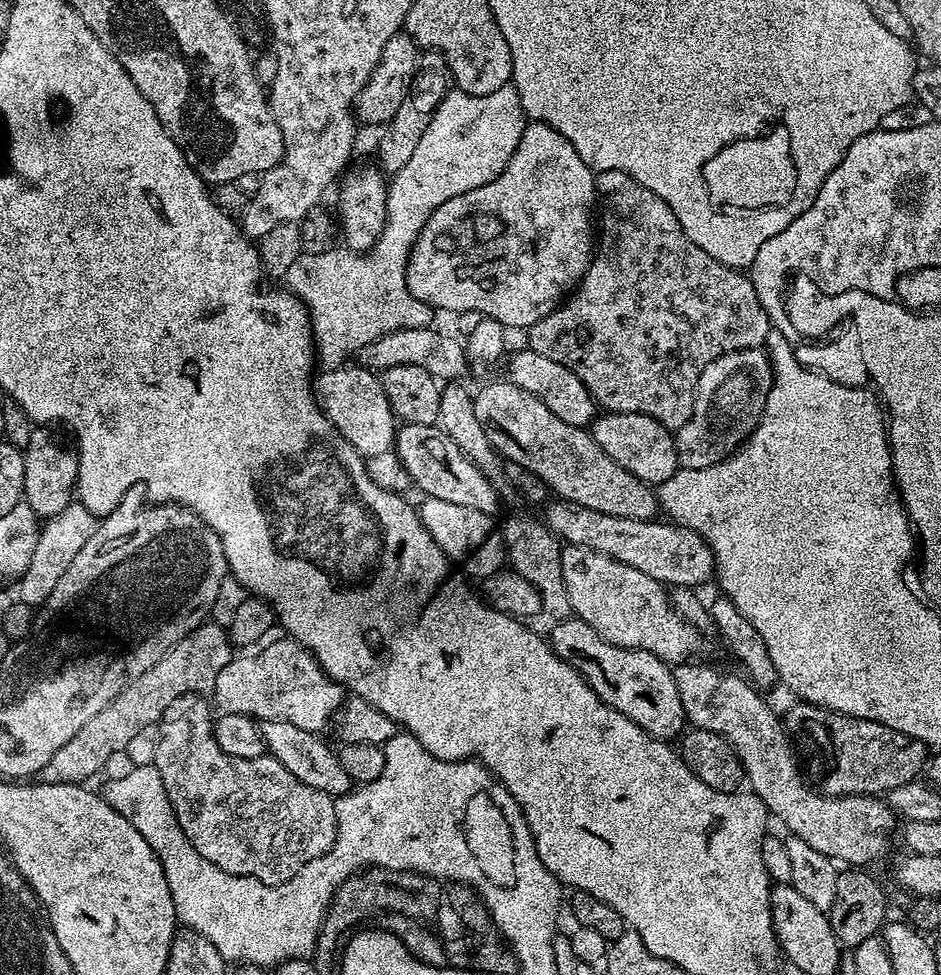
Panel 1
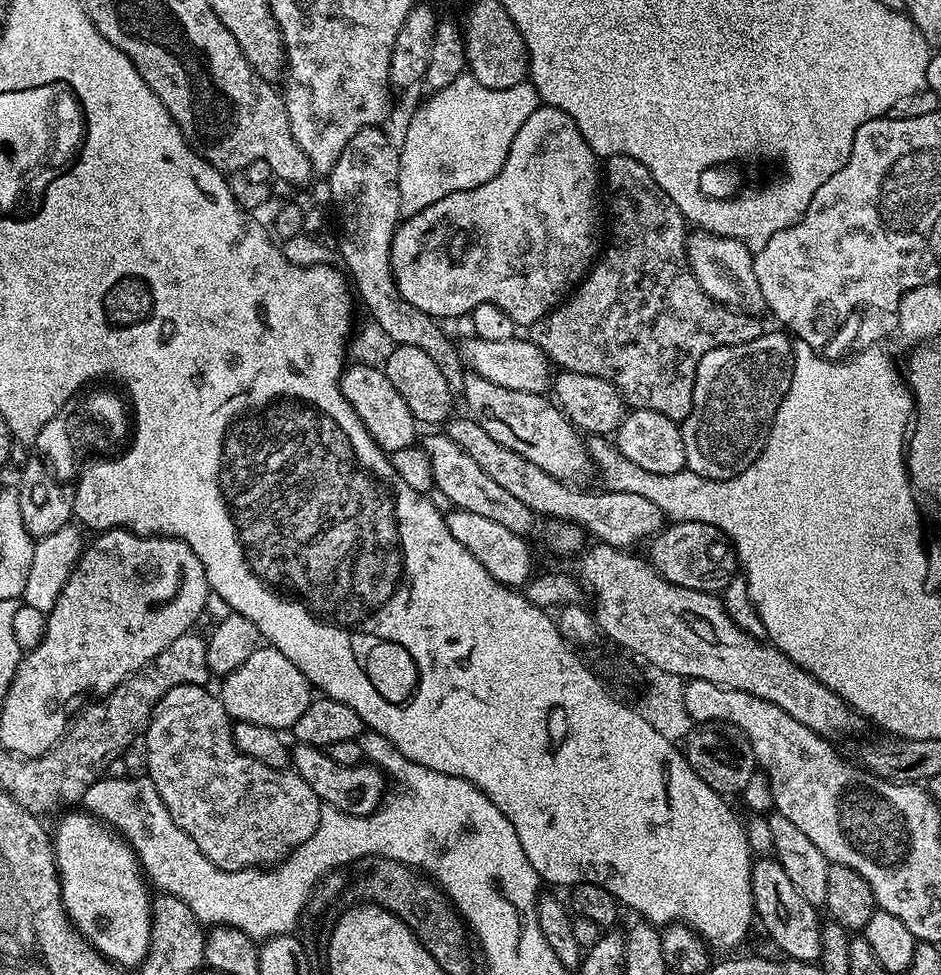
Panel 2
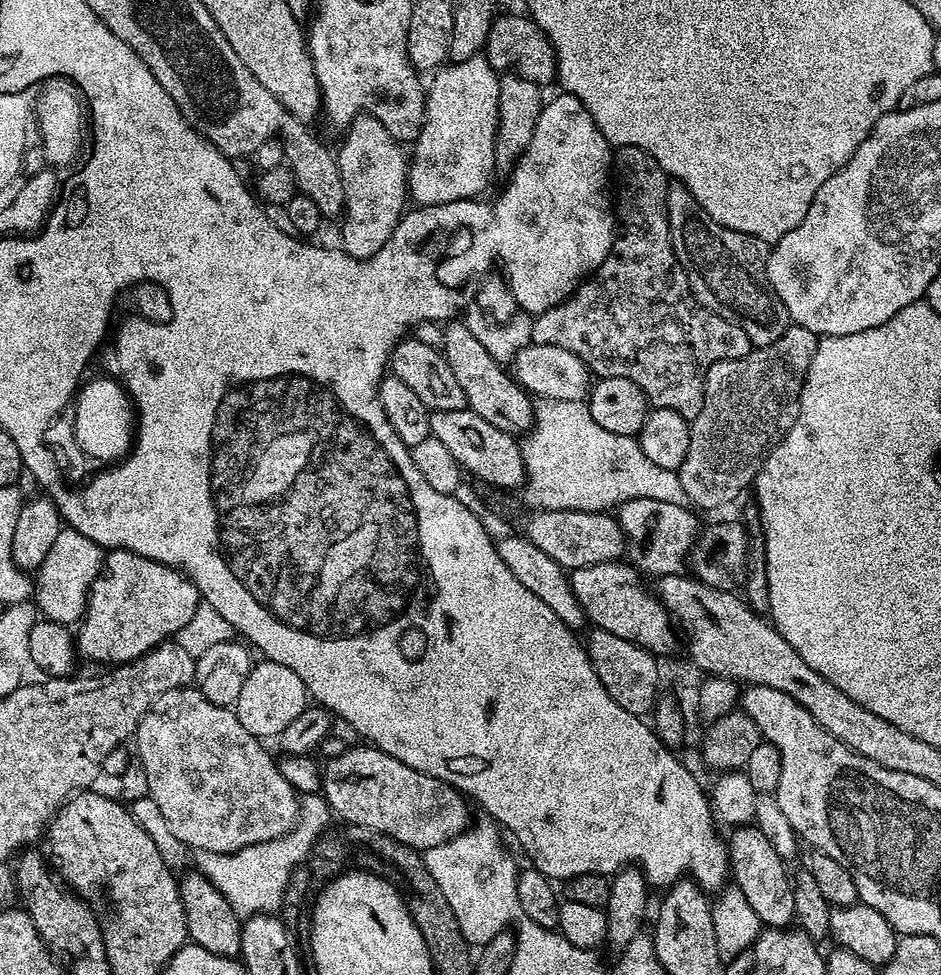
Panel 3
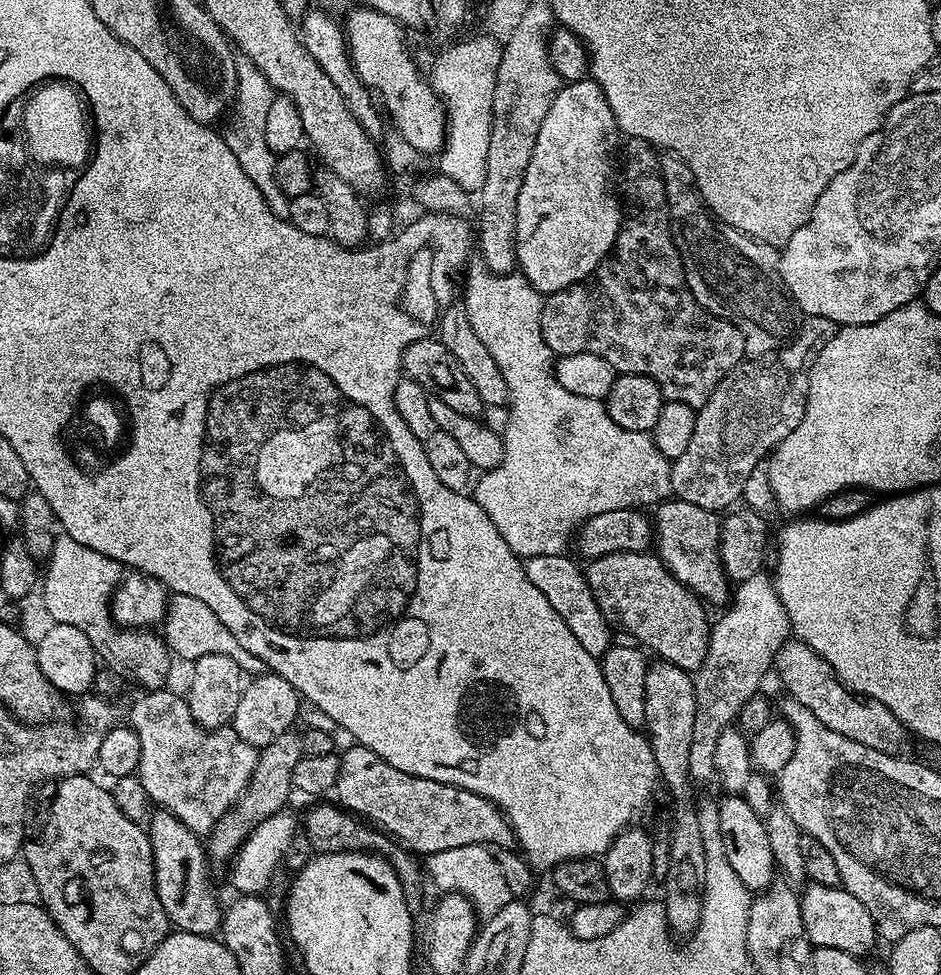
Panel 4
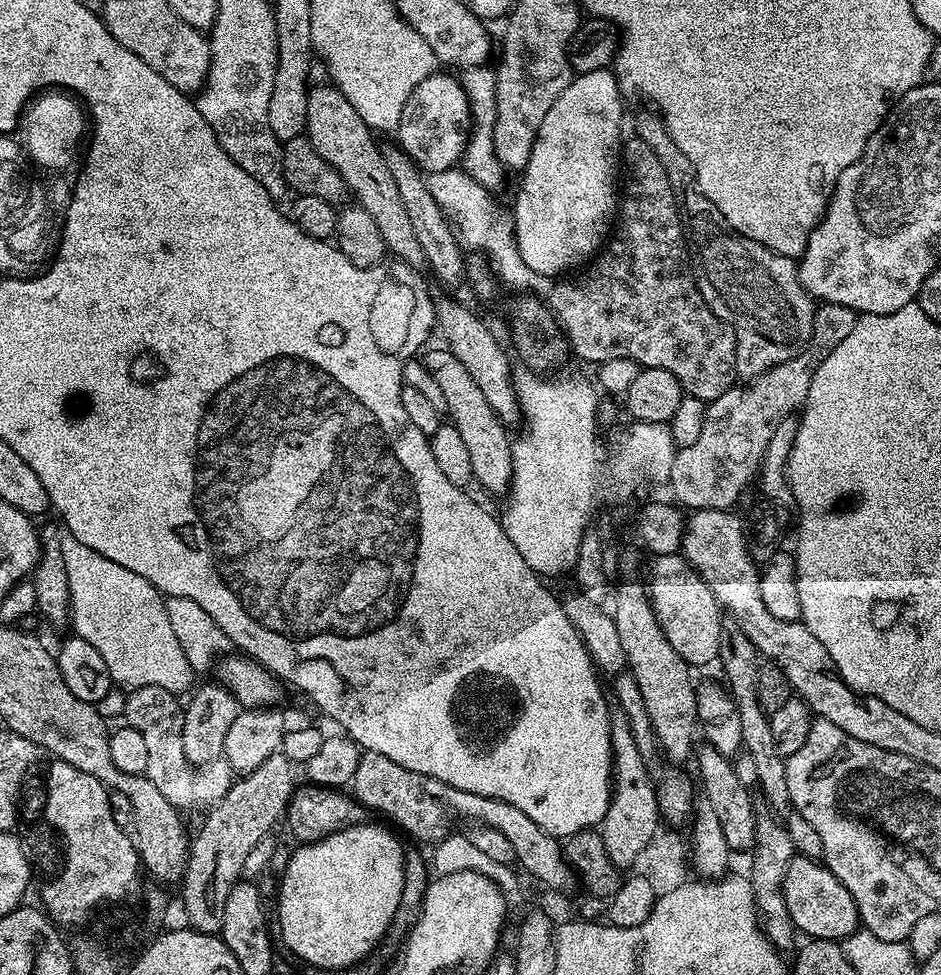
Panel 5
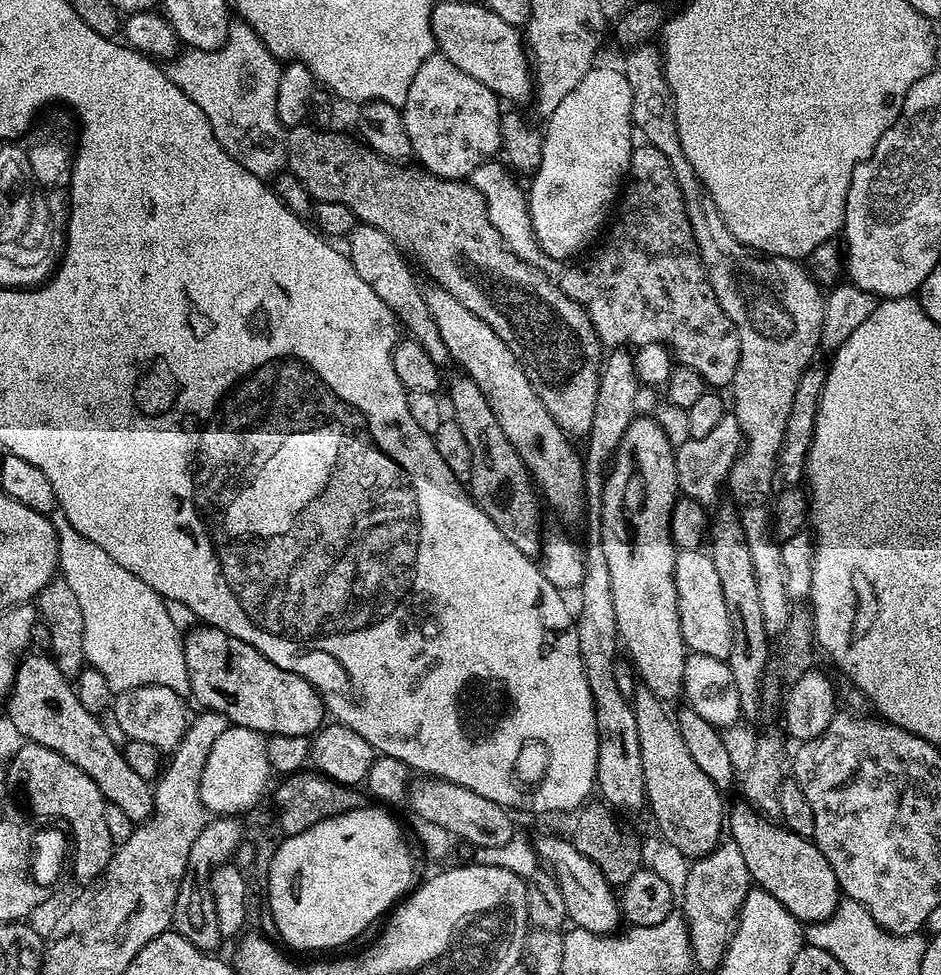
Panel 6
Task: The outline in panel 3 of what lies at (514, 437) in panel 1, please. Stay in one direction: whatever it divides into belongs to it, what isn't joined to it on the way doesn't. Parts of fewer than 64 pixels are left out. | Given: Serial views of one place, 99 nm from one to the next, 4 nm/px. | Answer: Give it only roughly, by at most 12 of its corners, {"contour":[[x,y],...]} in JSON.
{"contour":[[443,325],[442,351],[478,418],[513,434],[534,400],[470,334]]}

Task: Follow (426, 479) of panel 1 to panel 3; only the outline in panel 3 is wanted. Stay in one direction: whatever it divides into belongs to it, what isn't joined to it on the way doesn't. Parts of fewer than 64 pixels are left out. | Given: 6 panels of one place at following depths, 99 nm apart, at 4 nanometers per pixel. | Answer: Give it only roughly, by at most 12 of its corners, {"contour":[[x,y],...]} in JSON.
{"contour":[[536,510],[522,528],[565,570],[620,560],[608,512]]}

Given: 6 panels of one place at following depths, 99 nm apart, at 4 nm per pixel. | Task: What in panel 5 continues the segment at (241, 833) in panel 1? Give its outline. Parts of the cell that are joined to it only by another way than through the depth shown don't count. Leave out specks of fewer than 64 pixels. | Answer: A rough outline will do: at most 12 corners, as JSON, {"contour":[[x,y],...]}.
{"contour":[[133,688],[122,720],[146,742],[145,773],[178,809],[211,806],[229,781],[193,770],[177,693]]}

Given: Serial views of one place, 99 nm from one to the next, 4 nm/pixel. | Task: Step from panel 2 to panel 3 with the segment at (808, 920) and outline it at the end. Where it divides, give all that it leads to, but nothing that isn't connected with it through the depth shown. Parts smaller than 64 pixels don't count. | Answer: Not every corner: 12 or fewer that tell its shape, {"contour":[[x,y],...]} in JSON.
{"contour":[[754,826],[727,837],[730,876],[761,925],[796,919],[789,865]]}

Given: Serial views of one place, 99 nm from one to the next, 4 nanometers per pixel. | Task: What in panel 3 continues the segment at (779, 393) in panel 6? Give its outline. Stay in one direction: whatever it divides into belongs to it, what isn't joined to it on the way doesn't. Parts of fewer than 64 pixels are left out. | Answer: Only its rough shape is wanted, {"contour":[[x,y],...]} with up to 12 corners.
{"contour":[[669,183],[672,253],[698,303],[757,348],[790,327],[769,241]]}

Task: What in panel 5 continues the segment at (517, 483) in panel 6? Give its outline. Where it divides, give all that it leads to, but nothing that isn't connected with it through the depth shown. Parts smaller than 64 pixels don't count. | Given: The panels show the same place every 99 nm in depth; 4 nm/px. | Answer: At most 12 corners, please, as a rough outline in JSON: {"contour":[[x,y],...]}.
{"contour":[[447,347],[423,353],[475,483],[503,497],[513,437]]}

